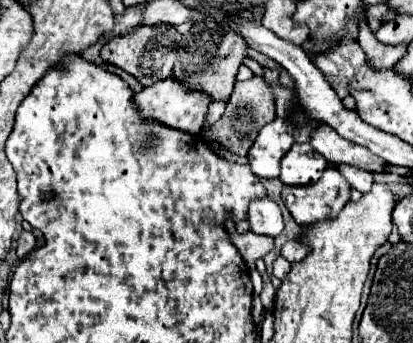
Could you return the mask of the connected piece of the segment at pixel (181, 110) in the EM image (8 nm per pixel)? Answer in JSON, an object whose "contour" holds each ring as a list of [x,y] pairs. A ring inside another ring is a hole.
{"contour":[[[160,80],[158,84],[146,86],[142,92],[138,92],[134,96],[134,102],[138,104],[140,112],[144,118],[152,118],[158,120],[166,126],[190,132],[190,134],[200,134],[206,114],[208,114],[208,106],[210,106],[210,96],[202,96],[202,92],[190,92],[190,88],[182,88],[182,84],[178,84],[178,80]]]}

